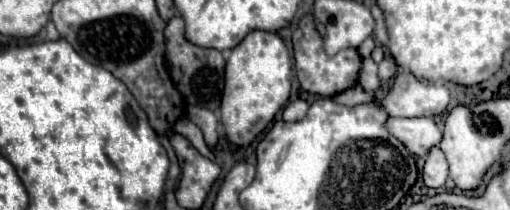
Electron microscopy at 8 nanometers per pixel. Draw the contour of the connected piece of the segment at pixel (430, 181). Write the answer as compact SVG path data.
M438 146L430 150L424 170L422 170L422 178L428 188L444 188L448 180L448 162L446 162L444 152Z

